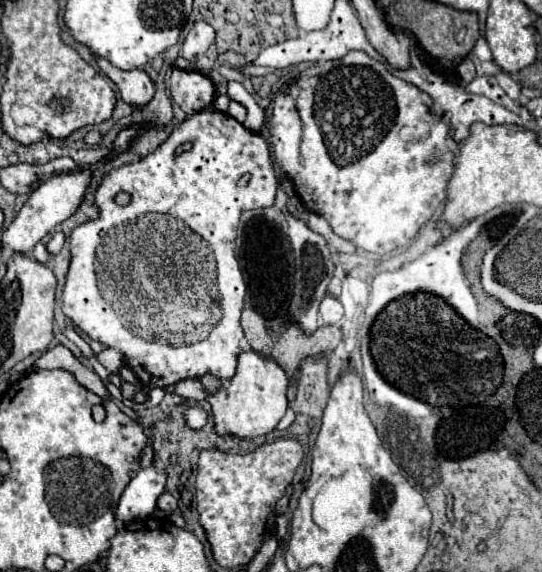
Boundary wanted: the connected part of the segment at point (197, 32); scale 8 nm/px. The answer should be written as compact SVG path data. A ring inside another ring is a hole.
M206 21L194 23L194 27L188 31L188 35L184 39L182 57L192 61L196 55L204 53L212 45L212 41L214 41L214 27Z

